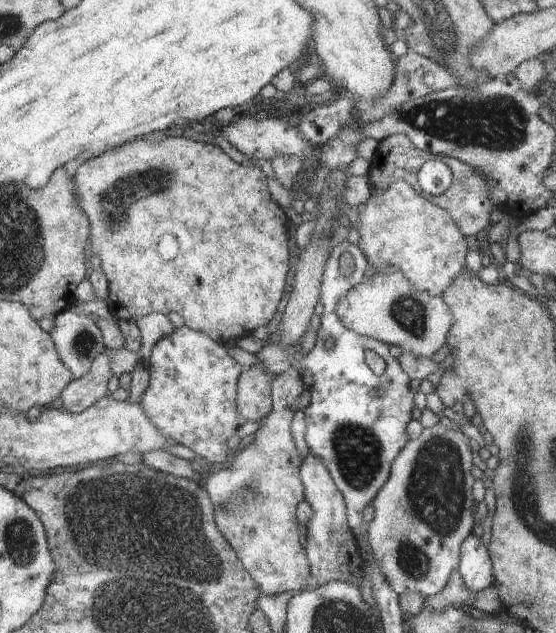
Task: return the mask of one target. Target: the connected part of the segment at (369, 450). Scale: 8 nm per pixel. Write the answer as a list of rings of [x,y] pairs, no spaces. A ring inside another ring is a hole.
[[[352,237],[350,239],[343,240],[341,243],[338,243],[336,246],[332,248],[331,256],[329,257],[329,260],[327,261],[322,283],[321,283],[321,294],[319,297],[319,301],[324,306],[324,312],[321,316],[321,326],[317,330],[317,340],[315,342],[315,346],[313,349],[311,349],[308,352],[302,352],[302,346],[300,343],[296,345],[289,345],[287,348],[281,347],[278,344],[266,344],[260,351],[256,354],[256,356],[259,358],[259,361],[262,362],[262,365],[266,368],[266,372],[268,374],[272,373],[275,375],[279,375],[282,372],[285,372],[290,367],[294,367],[298,371],[310,371],[312,373],[312,377],[314,380],[314,385],[310,388],[311,390],[311,399],[310,403],[307,406],[305,411],[305,422],[306,422],[306,433],[305,433],[305,441],[308,445],[308,449],[310,453],[314,454],[316,457],[319,457],[326,466],[326,469],[328,472],[330,472],[330,475],[332,476],[332,479],[334,480],[334,483],[336,484],[336,487],[340,490],[340,493],[343,495],[344,501],[345,501],[345,508],[347,513],[347,520],[349,523],[349,526],[351,527],[354,535],[356,535],[356,539],[358,539],[358,545],[361,549],[362,546],[364,546],[364,543],[359,543],[360,541],[360,535],[365,536],[365,541],[367,542],[367,549],[370,553],[369,559],[374,559],[373,552],[371,551],[371,548],[369,547],[369,542],[367,541],[367,528],[363,525],[363,511],[366,509],[366,506],[368,504],[371,504],[373,502],[373,499],[376,497],[376,494],[380,491],[380,488],[386,483],[386,480],[389,478],[390,472],[391,472],[391,465],[394,459],[396,459],[396,456],[402,451],[402,448],[406,445],[406,442],[409,440],[409,437],[407,436],[407,425],[409,424],[409,421],[412,420],[412,409],[415,407],[415,403],[413,400],[413,393],[410,390],[409,382],[410,379],[406,375],[406,372],[402,369],[402,366],[400,365],[400,362],[394,358],[390,354],[390,347],[387,343],[382,343],[382,341],[369,338],[363,335],[360,335],[359,333],[356,333],[354,330],[348,329],[347,327],[344,327],[344,324],[340,321],[340,318],[338,317],[336,306],[337,303],[344,299],[344,296],[356,285],[359,284],[363,276],[366,273],[366,267],[369,265],[369,261],[367,260],[367,257],[361,252],[361,249],[358,247],[357,243],[355,242],[355,238]],[[344,253],[348,253],[348,255],[352,255],[352,259],[354,259],[354,271],[350,273],[350,275],[344,275],[342,271],[340,271],[340,257],[344,255]],[[332,338],[334,340],[334,347],[330,350],[325,349],[325,343],[327,339]],[[368,351],[374,351],[374,353],[378,353],[384,359],[386,362],[387,368],[385,372],[381,376],[377,376],[370,370],[370,367],[368,364],[366,364],[366,360],[364,358],[364,352]]]

